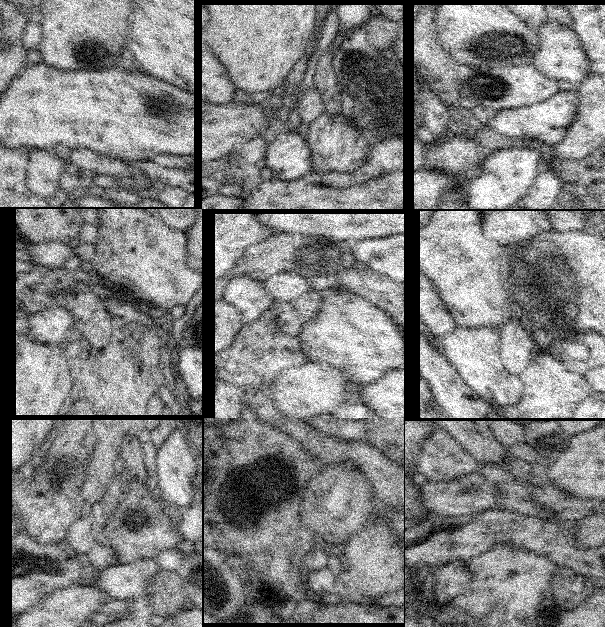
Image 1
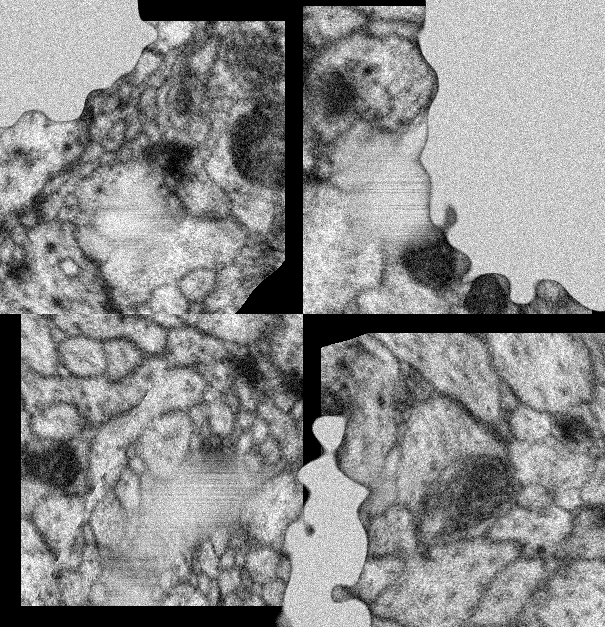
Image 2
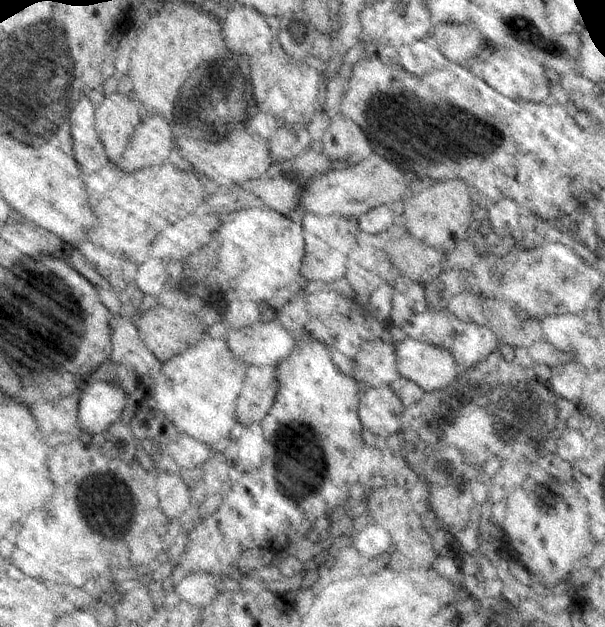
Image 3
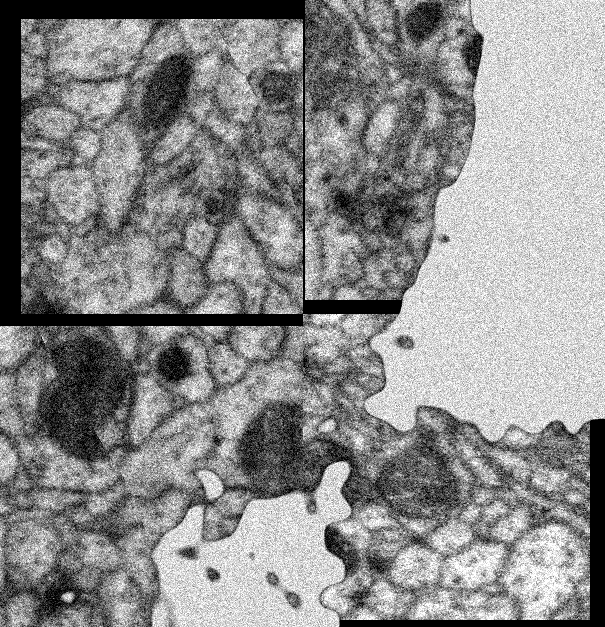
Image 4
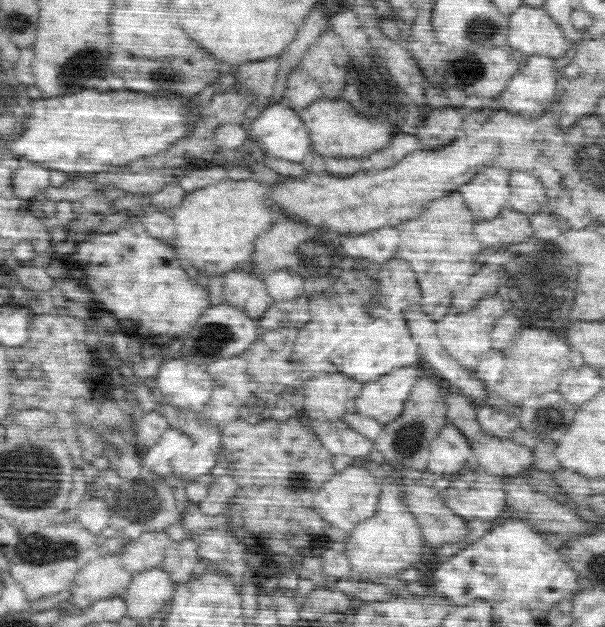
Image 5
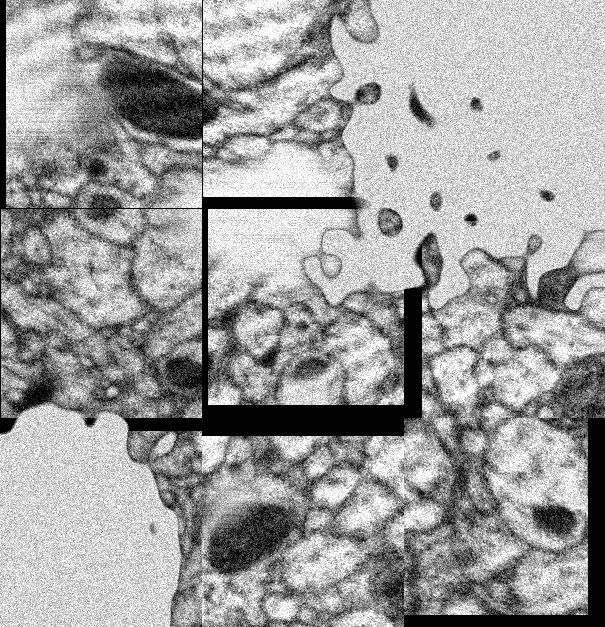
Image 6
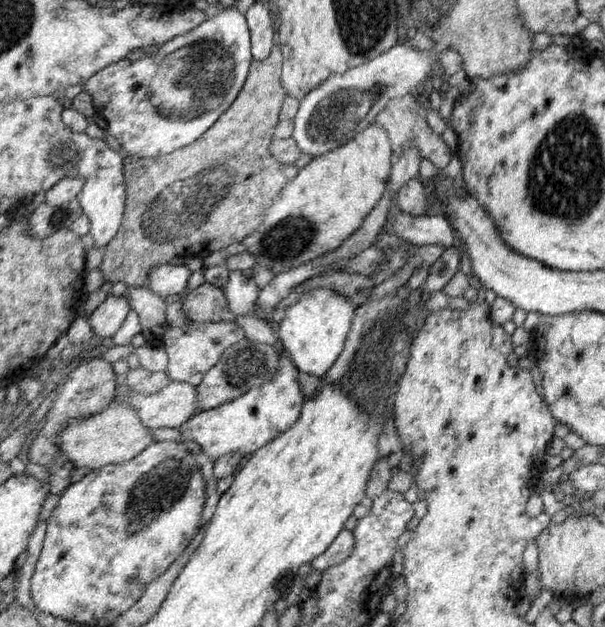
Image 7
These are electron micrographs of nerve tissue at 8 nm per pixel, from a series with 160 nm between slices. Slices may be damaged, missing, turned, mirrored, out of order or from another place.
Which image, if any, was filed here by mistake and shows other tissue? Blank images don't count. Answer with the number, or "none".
7

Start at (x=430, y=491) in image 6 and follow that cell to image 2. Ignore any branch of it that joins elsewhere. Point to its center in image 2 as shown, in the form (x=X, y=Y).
(x=58, y=422)

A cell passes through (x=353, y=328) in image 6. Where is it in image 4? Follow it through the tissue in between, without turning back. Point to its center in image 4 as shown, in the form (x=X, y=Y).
(x=99, y=36)

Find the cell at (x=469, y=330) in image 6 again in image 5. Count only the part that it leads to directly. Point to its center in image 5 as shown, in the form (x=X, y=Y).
(x=441, y=245)

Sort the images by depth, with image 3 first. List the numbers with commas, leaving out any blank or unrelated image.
3, 4, 2, 5, 1, 6

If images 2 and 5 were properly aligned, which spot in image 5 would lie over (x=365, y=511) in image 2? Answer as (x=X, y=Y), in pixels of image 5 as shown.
(x=548, y=216)

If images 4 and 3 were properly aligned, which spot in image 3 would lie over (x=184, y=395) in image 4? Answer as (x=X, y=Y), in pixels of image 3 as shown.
(x=8, y=218)

